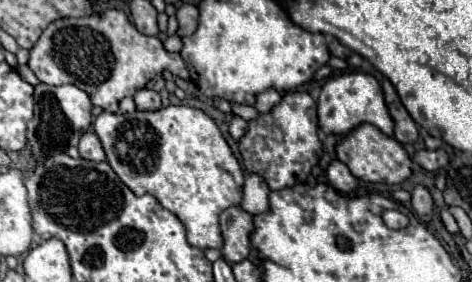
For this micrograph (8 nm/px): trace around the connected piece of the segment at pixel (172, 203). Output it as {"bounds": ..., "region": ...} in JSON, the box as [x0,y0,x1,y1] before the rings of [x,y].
{"bounds":[94,105,244,249],"region":[[[168,105],[158,111],[132,111],[132,113],[100,113],[94,119],[94,131],[104,147],[106,161],[120,177],[120,181],[134,193],[152,193],[162,207],[172,211],[188,231],[188,243],[198,249],[218,249],[222,247],[222,235],[218,225],[218,215],[230,207],[238,205],[242,199],[244,173],[226,145],[216,123],[202,111],[188,105]]]}

